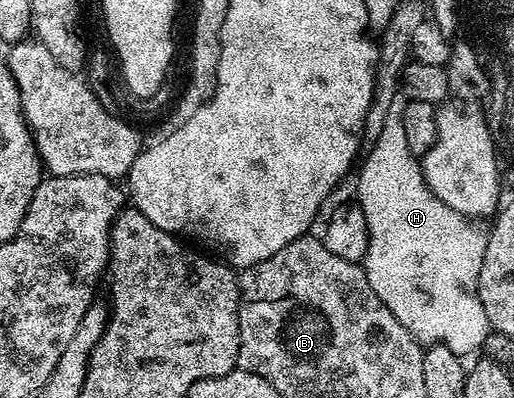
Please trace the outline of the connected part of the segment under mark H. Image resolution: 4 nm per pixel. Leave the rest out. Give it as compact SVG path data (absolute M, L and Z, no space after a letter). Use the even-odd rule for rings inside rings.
M399 97L392 101L392 105L388 105L388 117L384 117L384 130L380 133L380 137L376 137L376 141L369 146L370 153L361 160L358 171L358 196L356 202L360 209L364 209L364 221L368 221L368 249L364 260L364 270L368 277L368 285L372 285L372 289L376 289L376 297L380 297L380 301L384 301L384 305L388 305L388 309L392 309L392 313L396 317L396 321L400 321L400 325L404 325L404 329L408 329L408 333L412 333L412 337L423 345L433 345L442 343L448 349L452 349L452 353L456 353L459 357L466 357L469 351L474 351L486 339L486 334L491 334L492 328L488 317L484 313L484 305L480 305L480 297L478 296L478 278L480 277L480 265L484 261L484 249L486 248L487 232L482 231L477 222L466 216L456 213L456 209L448 209L448 205L444 205L444 201L440 201L428 189L428 185L422 176L422 165L419 156L413 155L408 149L408 141L404 134L404 109L407 100Z

